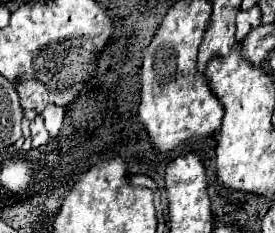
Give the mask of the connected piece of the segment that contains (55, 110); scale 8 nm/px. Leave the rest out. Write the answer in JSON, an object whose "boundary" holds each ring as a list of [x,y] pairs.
{"boundary":[[[51,104],[41,112],[41,116],[43,116],[45,124],[47,124],[49,136],[55,136],[61,130],[61,124],[63,124],[63,118],[65,118],[65,108]]]}

